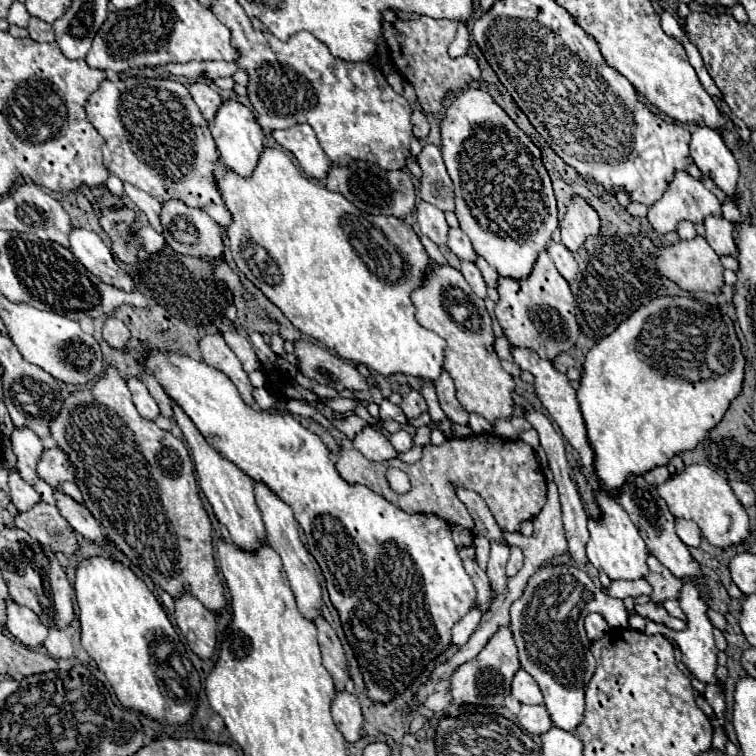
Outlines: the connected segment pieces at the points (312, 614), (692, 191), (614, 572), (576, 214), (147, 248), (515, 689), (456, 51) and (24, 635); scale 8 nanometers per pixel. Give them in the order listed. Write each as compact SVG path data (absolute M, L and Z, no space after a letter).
M256 484L256 504L260 508L260 514L262 514L266 532L268 532L270 546L282 558L282 564L284 564L284 570L288 574L288 580L290 580L292 592L296 596L298 608L300 608L304 618L314 622L318 616L322 616L322 588L320 588L320 582L318 582L318 576L316 576L316 562L312 560L312 556L308 554L308 550L300 542L298 522L292 514L292 508L288 504L284 504L278 496L274 496L264 484Z
M676 172L676 178L672 180L672 184L668 186L668 190L664 192L664 196L650 206L650 212L648 212L648 222L652 224L652 228L658 232L658 234L668 234L668 232L674 232L676 226L682 222L682 220L690 220L694 224L700 224L704 222L708 216L722 216L722 208L720 208L720 202L718 198L700 182L700 180L694 180L690 174L686 172Z
M598 494L598 504L602 508L602 518L594 520L588 518L588 530L590 530L590 540L586 546L588 560L604 574L608 574L610 580L638 580L648 576L648 564L646 558L650 556L642 536L638 534L638 528L632 524L628 518L626 510L612 500L606 494Z
M574 198L564 220L560 222L560 232L562 244L570 252L576 252L588 236L600 232L600 216L584 198Z
M152 226L140 228L140 230L136 232L136 236L140 236L142 242L144 242L144 248L142 248L144 254L154 254L154 252L158 252L160 248L164 248L164 238L162 238Z
M518 670L512 682L512 696L520 704L542 704L542 692L538 684L534 684L534 678L526 670Z
M464 22L458 23L457 29L455 39L448 49L448 53L452 58L465 55L470 44L470 34L468 28L466 28L466 24L464 24Z
M8 600L8 620L6 620L6 630L20 640L28 648L38 648L48 636L48 628L38 620L38 616L24 606L14 604Z

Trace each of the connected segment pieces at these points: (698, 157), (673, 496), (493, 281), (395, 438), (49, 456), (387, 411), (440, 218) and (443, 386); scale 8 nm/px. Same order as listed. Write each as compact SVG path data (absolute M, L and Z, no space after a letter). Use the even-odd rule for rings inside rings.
M696 126L692 130L690 156L702 174L712 178L716 186L722 188L728 196L736 192L736 180L740 174L738 162L726 148L720 132L706 126Z
M700 464L686 466L680 474L668 478L666 484L660 484L656 490L666 500L670 512L676 518L694 520L702 536L716 548L736 546L750 536L750 520L746 508L736 498L728 480L708 466L700 466Z
M478 256L478 262L476 262L476 266L480 268L480 272L482 272L482 276L484 276L486 284L496 288L496 286L498 286L498 272L496 272L494 268L490 268L482 256Z
M402 428L400 432L396 432L396 434L392 434L390 442L394 444L394 448L396 448L398 452L408 452L408 450L414 446L414 438L412 438L412 434L406 432L404 428Z
M52 446L44 452L42 460L38 462L38 476L50 486L58 488L62 482L76 482L76 468L62 448Z
M384 399L379 407L381 419L393 419L402 425L408 423L406 416L404 415L400 406L394 405L387 399Z
M418 202L418 228L438 246L444 246L448 240L450 228L444 220L444 212L428 202Z
M442 372L440 378L434 382L434 386L436 386L436 392L438 392L440 406L442 406L444 414L448 416L448 420L452 420L456 424L468 424L468 412L460 406L458 398L456 398L456 388L454 388L450 374Z

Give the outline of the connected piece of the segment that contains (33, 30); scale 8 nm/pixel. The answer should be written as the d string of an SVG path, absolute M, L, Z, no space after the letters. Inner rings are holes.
M30 18L28 32L30 32L30 38L36 42L52 42L54 40L52 26L40 18Z

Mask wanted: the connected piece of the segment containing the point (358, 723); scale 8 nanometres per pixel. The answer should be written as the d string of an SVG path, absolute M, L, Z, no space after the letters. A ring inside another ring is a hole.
M338 692L332 704L332 718L348 742L358 742L362 736L362 710L356 696Z

